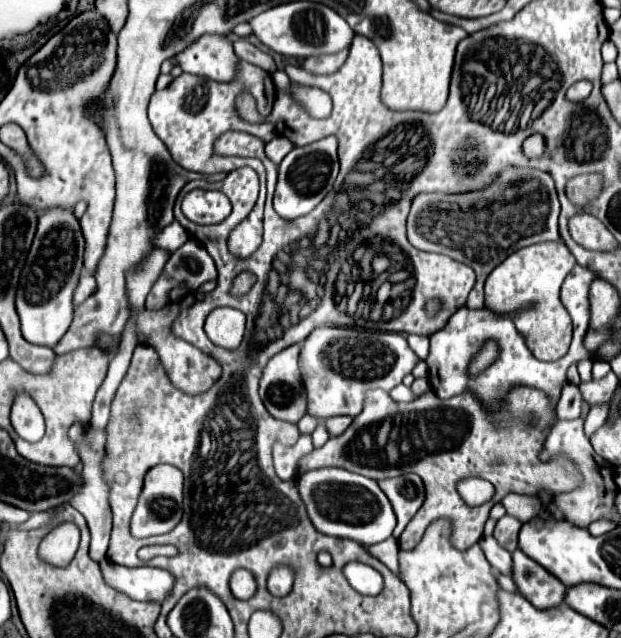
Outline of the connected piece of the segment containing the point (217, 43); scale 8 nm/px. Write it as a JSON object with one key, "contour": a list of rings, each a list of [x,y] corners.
{"contour":[[[202,34],[184,52],[178,52],[174,60],[182,72],[208,76],[218,82],[232,80],[238,64],[238,56],[232,50],[232,40],[216,34]]]}

